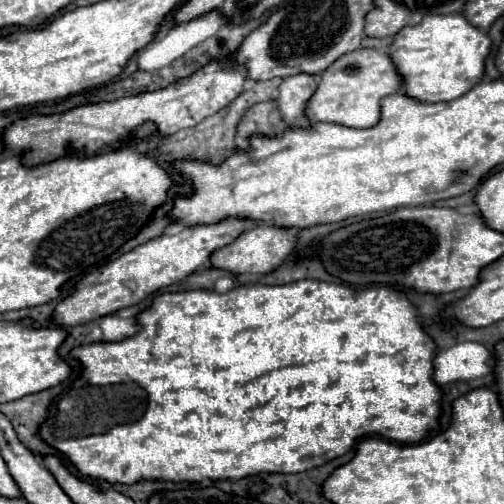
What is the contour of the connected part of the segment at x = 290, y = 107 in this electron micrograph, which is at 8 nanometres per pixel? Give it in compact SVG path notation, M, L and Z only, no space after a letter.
M298 73L282 79L280 83L280 97L278 97L278 109L282 113L282 119L290 125L308 127L310 121L304 117L304 107L310 95L316 89L316 79L308 73Z

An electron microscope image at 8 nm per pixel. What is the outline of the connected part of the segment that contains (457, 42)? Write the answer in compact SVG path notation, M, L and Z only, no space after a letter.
M460 13L428 15L428 19L424 19L424 23L400 29L388 47L388 55L390 55L392 63L396 65L396 73L400 77L404 77L402 93L420 103L440 103L440 101L450 101L450 99L464 95L468 89L472 89L476 83L482 81L484 59L488 53L490 53L490 37L486 33L482 33L480 29L472 27Z

